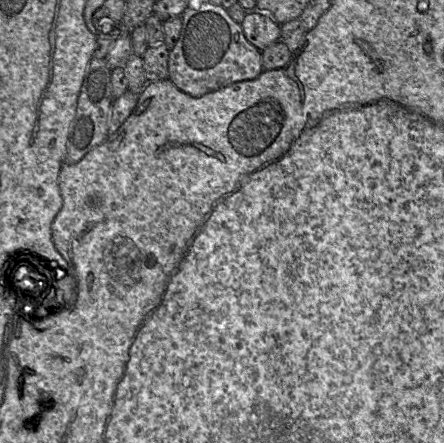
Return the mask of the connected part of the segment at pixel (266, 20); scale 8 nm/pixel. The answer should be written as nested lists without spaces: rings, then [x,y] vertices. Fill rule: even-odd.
[[[246,11],[241,25],[246,39],[259,51],[281,38],[281,25],[269,11]]]

